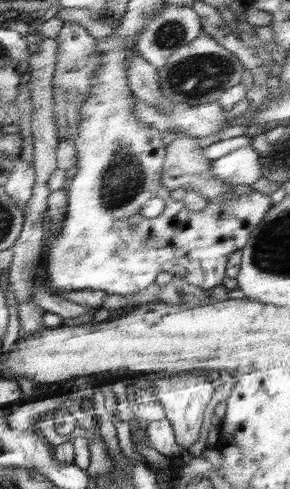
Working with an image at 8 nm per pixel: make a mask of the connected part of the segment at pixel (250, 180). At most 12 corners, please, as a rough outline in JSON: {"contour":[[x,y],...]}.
{"contour":[[252,146],[213,161],[213,174],[235,186],[263,177]]}

